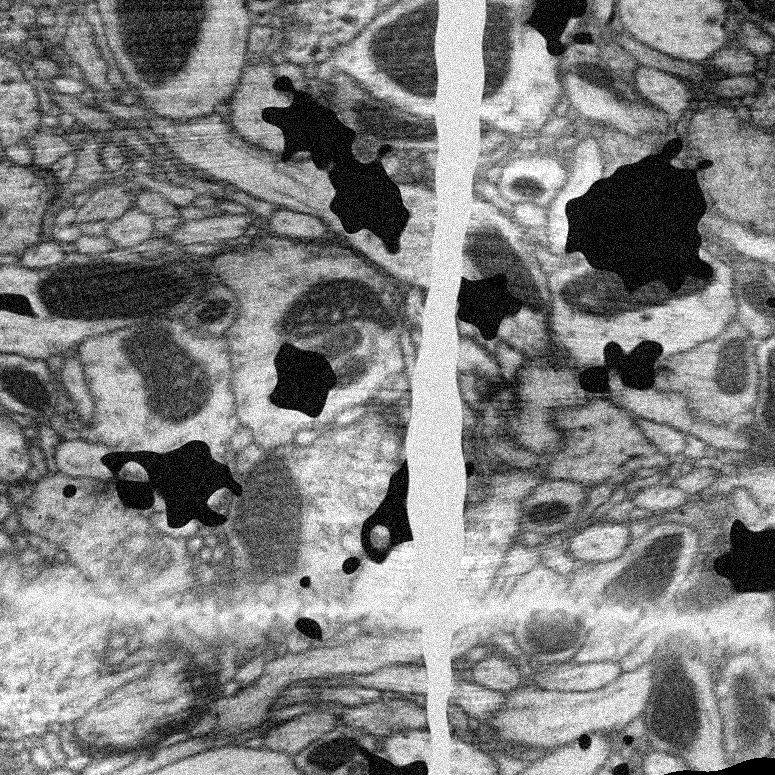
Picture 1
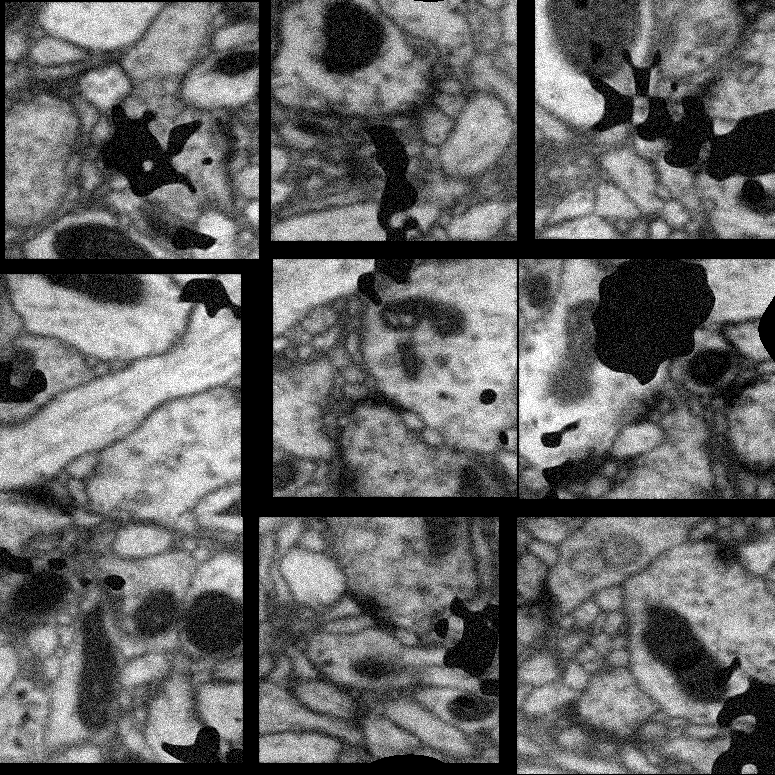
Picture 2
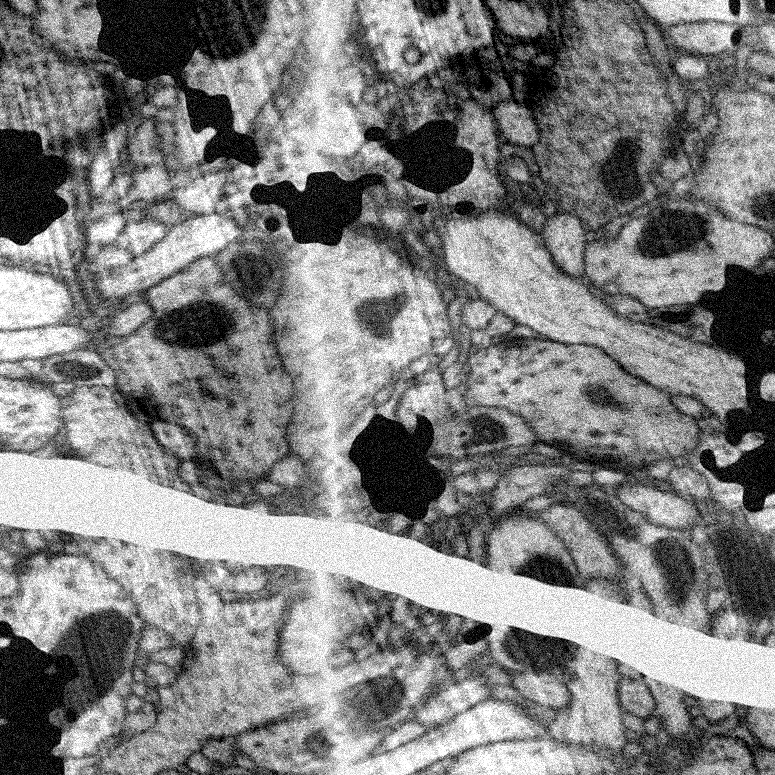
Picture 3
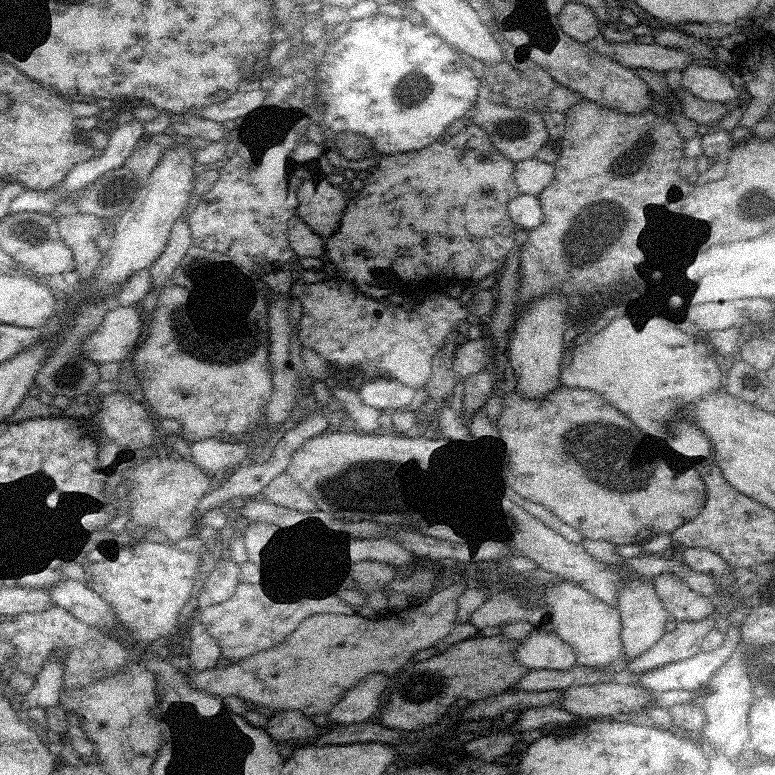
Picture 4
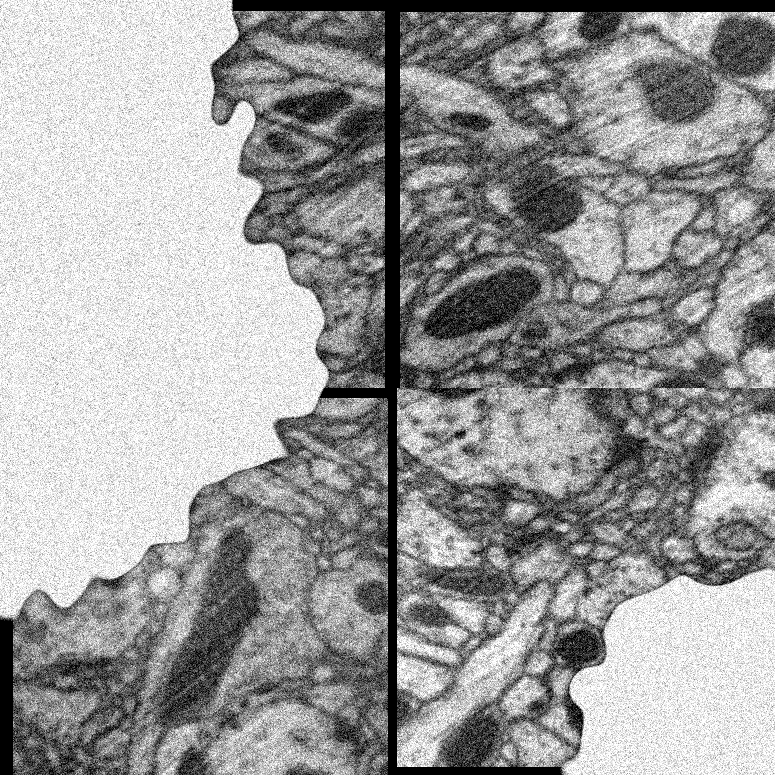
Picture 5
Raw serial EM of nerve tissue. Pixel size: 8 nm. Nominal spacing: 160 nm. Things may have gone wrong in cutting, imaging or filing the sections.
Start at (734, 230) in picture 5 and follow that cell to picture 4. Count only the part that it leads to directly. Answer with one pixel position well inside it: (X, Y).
(700, 560)

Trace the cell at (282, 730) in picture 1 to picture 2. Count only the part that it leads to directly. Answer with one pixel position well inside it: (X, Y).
(412, 717)

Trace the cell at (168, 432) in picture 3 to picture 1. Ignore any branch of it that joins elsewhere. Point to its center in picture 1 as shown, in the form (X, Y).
(80, 459)

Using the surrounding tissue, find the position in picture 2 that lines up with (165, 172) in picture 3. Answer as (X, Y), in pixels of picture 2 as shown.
(642, 177)

